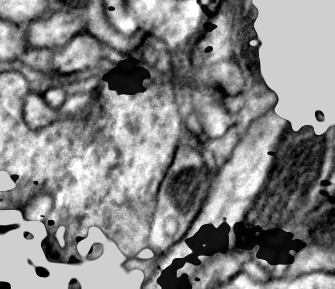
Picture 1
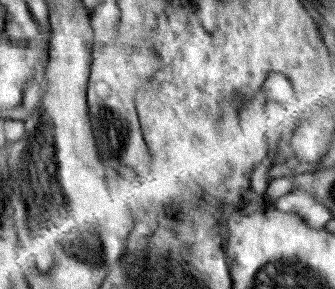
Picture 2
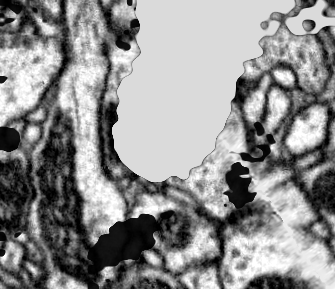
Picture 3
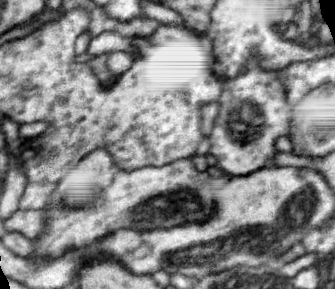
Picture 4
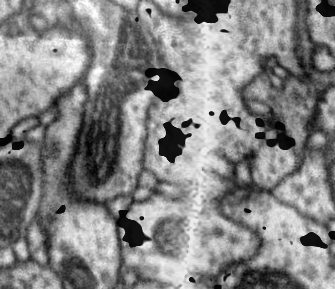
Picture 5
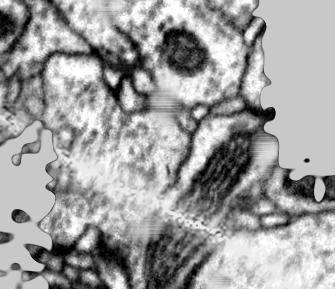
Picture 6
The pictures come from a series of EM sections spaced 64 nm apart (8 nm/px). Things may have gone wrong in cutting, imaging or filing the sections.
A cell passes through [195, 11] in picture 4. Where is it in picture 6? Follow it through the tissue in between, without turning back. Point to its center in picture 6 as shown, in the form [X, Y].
[46, 32]

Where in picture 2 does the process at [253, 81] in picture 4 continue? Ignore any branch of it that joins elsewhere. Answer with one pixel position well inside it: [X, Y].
[178, 208]

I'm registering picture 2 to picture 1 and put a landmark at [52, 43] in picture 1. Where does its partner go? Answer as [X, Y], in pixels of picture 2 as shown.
[330, 140]

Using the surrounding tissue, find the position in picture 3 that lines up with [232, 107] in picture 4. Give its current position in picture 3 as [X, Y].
[193, 225]

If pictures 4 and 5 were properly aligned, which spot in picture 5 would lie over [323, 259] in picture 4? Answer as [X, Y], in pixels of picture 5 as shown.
[21, 279]

